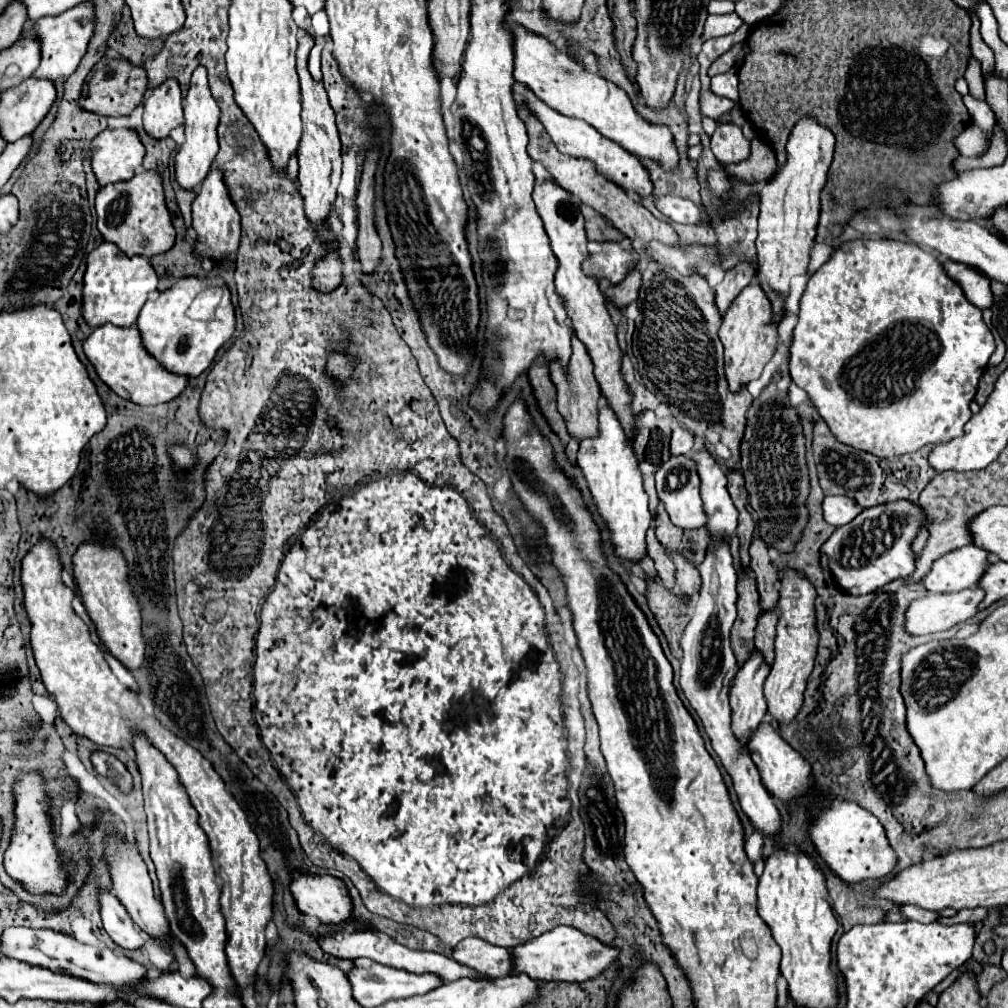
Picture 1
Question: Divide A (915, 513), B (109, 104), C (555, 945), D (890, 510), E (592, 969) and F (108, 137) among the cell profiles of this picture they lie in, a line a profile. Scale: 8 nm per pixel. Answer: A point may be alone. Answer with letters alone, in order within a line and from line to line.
A D
B
C E
F

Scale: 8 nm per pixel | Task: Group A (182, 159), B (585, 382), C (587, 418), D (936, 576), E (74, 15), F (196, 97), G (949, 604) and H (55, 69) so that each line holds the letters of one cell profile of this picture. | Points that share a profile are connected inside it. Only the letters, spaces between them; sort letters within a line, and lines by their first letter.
A F
B C
D
E H
G

